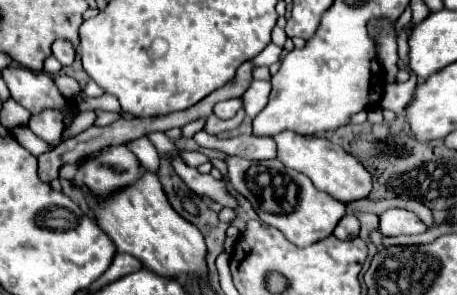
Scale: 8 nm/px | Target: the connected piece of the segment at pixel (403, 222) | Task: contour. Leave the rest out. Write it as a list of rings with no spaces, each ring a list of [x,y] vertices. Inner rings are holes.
[[[388,209],[380,215],[382,235],[418,235],[426,229],[420,217],[408,209]]]

